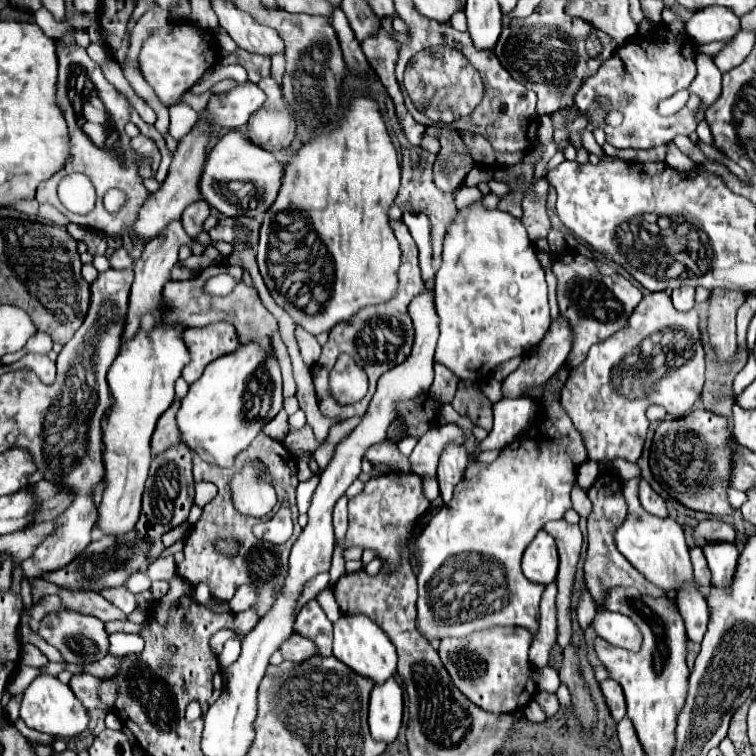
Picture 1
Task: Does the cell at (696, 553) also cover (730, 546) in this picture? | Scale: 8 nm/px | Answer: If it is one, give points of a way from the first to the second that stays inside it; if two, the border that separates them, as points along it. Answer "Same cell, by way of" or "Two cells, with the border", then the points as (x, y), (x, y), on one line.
Two cells, with the border (701, 546), (702, 551), (704, 552), (704, 557), (706, 558), (708, 567), (711, 571), (711, 587)

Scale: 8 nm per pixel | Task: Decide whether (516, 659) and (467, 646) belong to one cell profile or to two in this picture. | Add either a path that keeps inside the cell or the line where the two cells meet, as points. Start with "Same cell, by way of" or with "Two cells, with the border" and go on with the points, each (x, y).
Same cell, by way of (491, 658)

